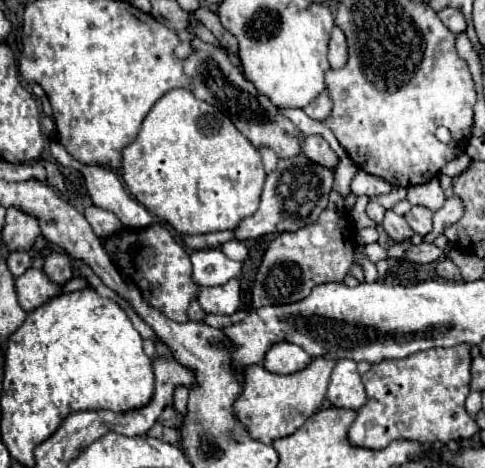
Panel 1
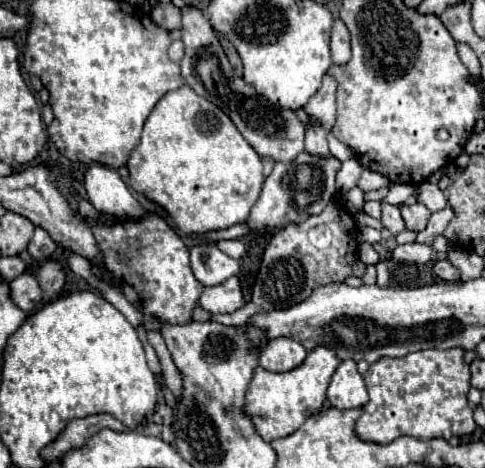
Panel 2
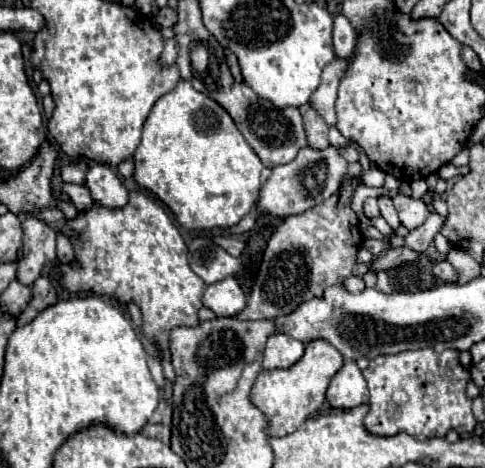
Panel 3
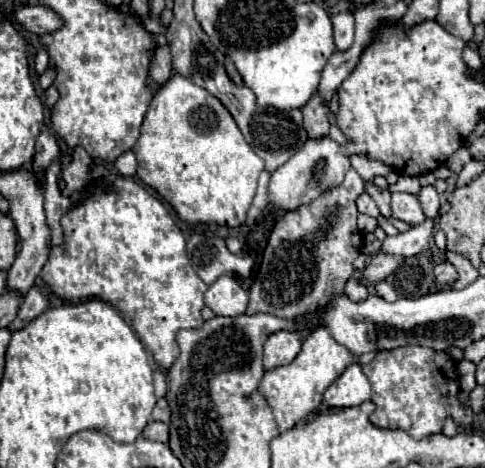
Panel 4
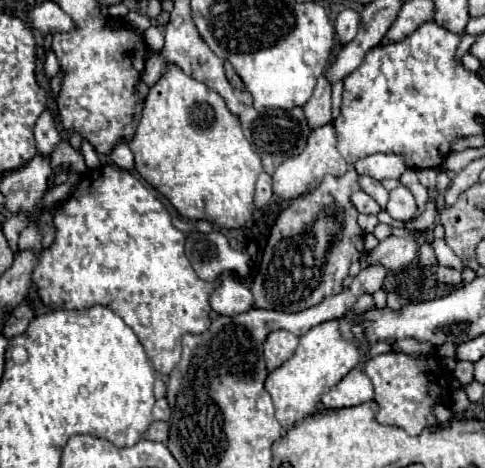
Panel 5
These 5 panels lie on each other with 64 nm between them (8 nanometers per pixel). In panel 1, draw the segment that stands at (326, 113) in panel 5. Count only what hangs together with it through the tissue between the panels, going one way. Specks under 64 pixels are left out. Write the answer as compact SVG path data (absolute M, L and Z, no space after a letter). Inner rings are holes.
M306 136L302 142L302 154L308 156L308 160L328 168L330 172L334 172L338 166L338 156L332 152L322 136Z

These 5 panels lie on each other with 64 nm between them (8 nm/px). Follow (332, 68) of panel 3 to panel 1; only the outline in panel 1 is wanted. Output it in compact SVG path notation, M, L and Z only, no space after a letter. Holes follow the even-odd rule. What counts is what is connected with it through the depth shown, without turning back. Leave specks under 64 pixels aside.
M322 92L316 100L312 100L306 108L304 108L304 112L310 116L310 118L314 118L314 120L324 120L328 114L330 114L330 98L326 96L326 92Z

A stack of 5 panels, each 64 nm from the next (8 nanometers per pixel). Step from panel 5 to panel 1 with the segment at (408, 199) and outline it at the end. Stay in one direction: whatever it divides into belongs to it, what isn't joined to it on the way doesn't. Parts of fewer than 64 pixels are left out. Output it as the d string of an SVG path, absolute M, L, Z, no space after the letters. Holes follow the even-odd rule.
M412 206L412 210L404 218L416 234L426 236L432 230L432 216L434 212L430 212L426 206Z

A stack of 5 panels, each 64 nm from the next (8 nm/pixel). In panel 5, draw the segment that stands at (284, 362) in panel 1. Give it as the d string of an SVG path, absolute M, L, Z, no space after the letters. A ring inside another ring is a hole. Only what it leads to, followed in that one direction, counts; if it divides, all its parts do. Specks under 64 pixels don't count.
M276 330L272 332L266 342L264 342L264 360L268 370L276 370L282 366L298 348L298 336L286 330Z

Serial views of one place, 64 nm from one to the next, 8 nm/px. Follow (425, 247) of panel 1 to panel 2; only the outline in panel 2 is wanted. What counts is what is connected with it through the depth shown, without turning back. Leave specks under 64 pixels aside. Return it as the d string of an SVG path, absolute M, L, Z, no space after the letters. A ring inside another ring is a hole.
M404 244L396 246L392 250L392 258L396 262L414 262L414 264L426 264L432 258L436 258L436 250L428 244Z

